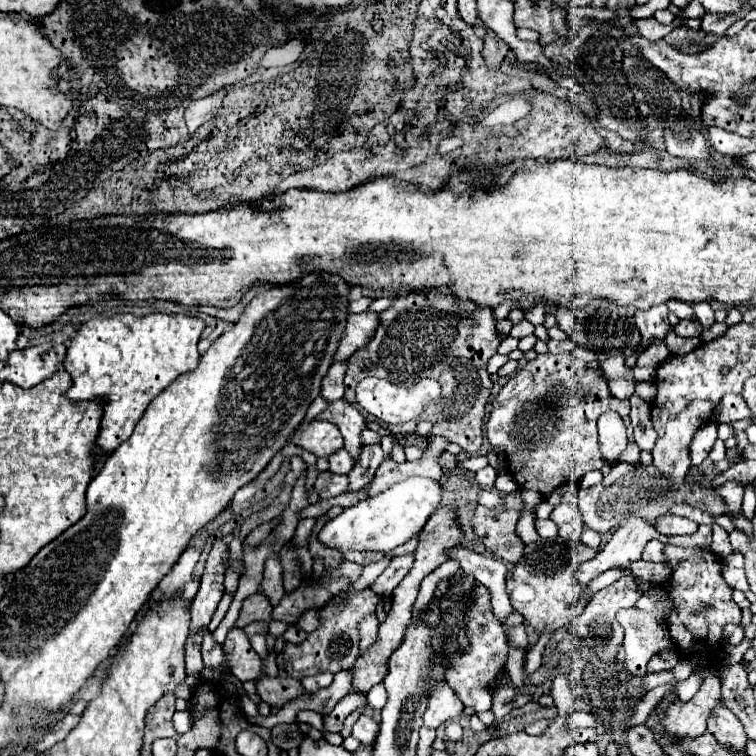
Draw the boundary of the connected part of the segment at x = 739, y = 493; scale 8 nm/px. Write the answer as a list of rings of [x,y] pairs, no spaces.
[[[724,483],[716,489],[716,493],[720,495],[720,499],[726,503],[728,507],[728,517],[736,519],[740,509],[742,509],[742,497],[744,497],[744,487],[738,483]]]

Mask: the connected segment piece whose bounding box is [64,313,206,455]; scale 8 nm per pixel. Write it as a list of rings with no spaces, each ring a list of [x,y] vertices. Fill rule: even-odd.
[[[154,313],[146,317],[134,317],[134,315],[114,315],[110,319],[92,319],[84,323],[76,337],[70,341],[72,345],[68,347],[68,355],[64,361],[64,369],[72,377],[72,387],[66,391],[66,397],[72,403],[80,401],[98,401],[104,409],[102,421],[100,421],[100,433],[96,445],[104,451],[102,455],[112,453],[118,449],[118,445],[128,439],[144,415],[148,403],[162,391],[166,389],[178,375],[184,375],[188,371],[194,371],[200,361],[198,353],[198,341],[200,333],[204,329],[204,321],[188,315],[164,315],[164,313]]]

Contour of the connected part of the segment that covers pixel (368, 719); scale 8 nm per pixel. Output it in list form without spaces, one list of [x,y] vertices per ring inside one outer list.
[[[362,715],[354,727],[352,727],[352,737],[356,737],[362,745],[372,745],[378,735],[378,721],[372,715]]]

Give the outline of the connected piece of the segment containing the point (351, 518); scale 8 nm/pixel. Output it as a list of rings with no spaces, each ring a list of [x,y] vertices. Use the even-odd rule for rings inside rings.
[[[410,477],[398,485],[392,485],[384,493],[364,499],[354,507],[344,509],[338,517],[330,519],[318,533],[318,541],[326,547],[340,551],[380,551],[388,553],[398,545],[404,545],[418,531],[422,531],[428,517],[440,505],[440,483],[426,477]]]

